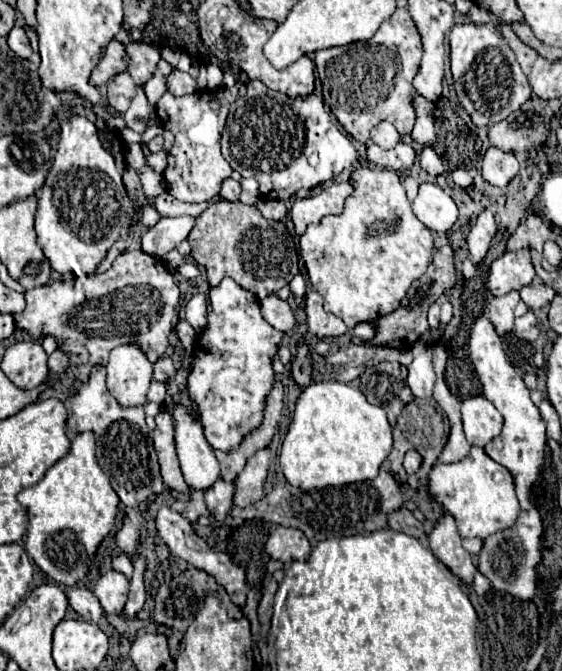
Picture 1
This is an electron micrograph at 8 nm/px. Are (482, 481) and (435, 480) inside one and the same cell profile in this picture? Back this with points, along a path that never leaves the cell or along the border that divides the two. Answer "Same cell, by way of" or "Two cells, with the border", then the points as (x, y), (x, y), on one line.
Same cell, by way of (477, 478)

